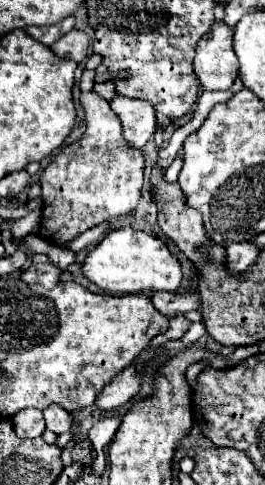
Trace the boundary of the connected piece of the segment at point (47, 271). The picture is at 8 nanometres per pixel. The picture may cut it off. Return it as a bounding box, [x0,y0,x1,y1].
[22,263,62,289]

